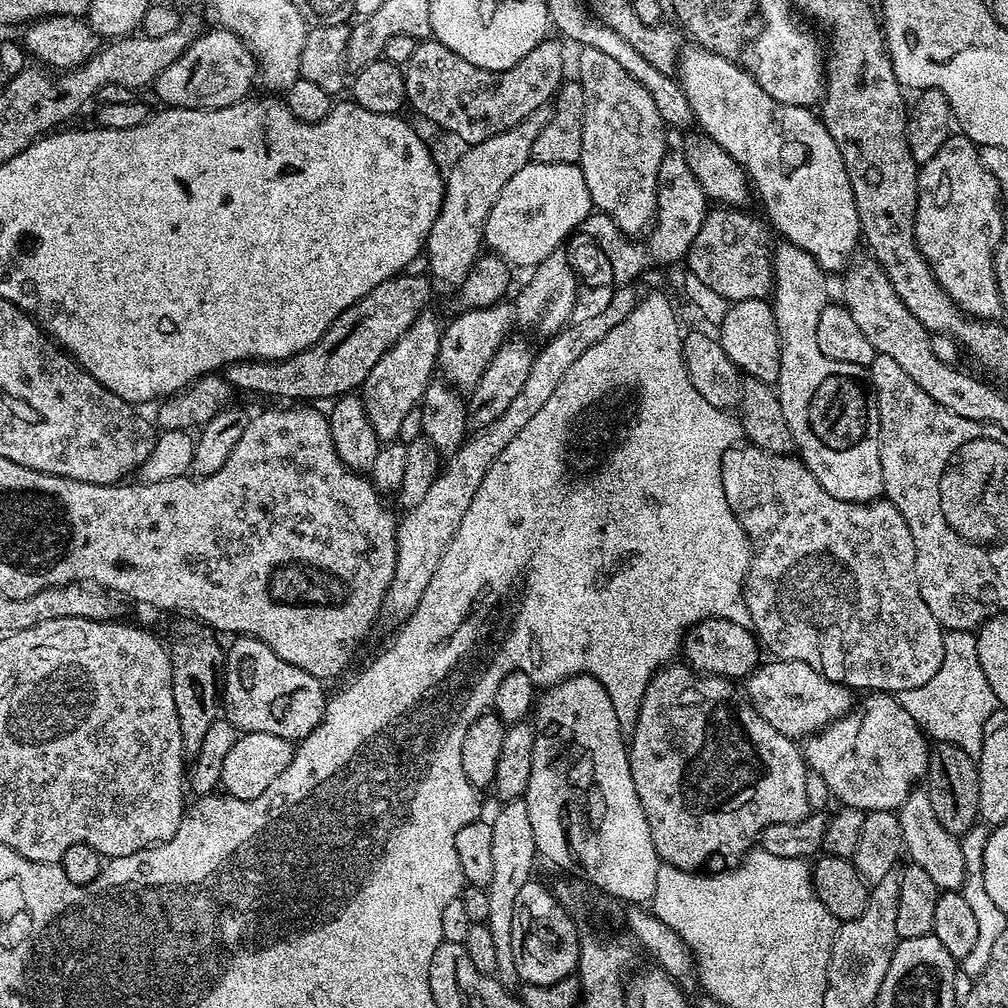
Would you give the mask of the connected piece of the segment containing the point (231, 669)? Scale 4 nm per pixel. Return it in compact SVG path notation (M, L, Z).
M236 636L226 652L222 669L222 712L241 733L265 732L299 742L324 719L325 685L298 666L290 666L266 642L252 636Z

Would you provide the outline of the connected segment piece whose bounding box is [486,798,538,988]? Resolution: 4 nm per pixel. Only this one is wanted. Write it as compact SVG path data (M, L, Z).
M527 799L506 800L499 805L496 817L491 817L493 833L493 875L490 878L490 886L486 890L490 898L490 914L486 921L490 934L494 937L494 946L497 950L496 976L505 987L513 987L513 983L519 981L516 967L514 966L514 956L512 943L514 942L514 902L518 899L518 893L522 886L526 886L528 880L533 879L532 867L538 861L538 828L534 823L534 812L528 809Z

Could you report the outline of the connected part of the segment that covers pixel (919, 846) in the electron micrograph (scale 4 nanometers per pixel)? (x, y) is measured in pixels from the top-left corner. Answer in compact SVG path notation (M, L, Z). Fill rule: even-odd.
M914 790L902 802L898 810L900 825L902 826L902 838L904 839L904 852L913 861L915 867L921 868L928 876L929 881L941 890L960 890L964 887L964 880L968 877L966 870L966 858L962 858L962 846L957 837L952 836L934 818L934 806L930 806L930 798L927 791Z

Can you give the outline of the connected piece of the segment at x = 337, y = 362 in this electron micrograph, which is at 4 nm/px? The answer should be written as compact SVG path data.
M397 274L386 282L374 286L370 294L363 296L354 306L350 306L332 323L314 342L312 348L302 350L291 356L289 360L239 360L223 369L225 380L231 382L233 389L244 392L257 392L260 396L281 396L284 402L320 402L355 393L361 387L370 370L411 324L425 311L424 308L432 300L434 284L427 275L410 276Z

